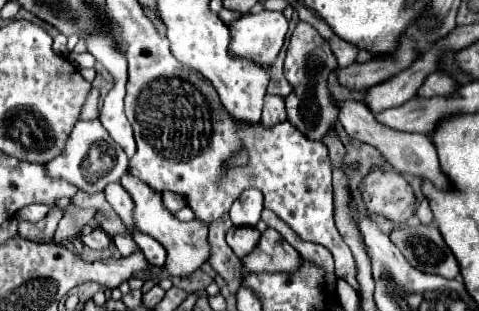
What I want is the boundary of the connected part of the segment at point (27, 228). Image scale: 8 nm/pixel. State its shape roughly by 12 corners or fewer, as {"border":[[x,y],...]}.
{"border":[[61,209],[37,223],[19,221],[19,237],[51,241]]}

